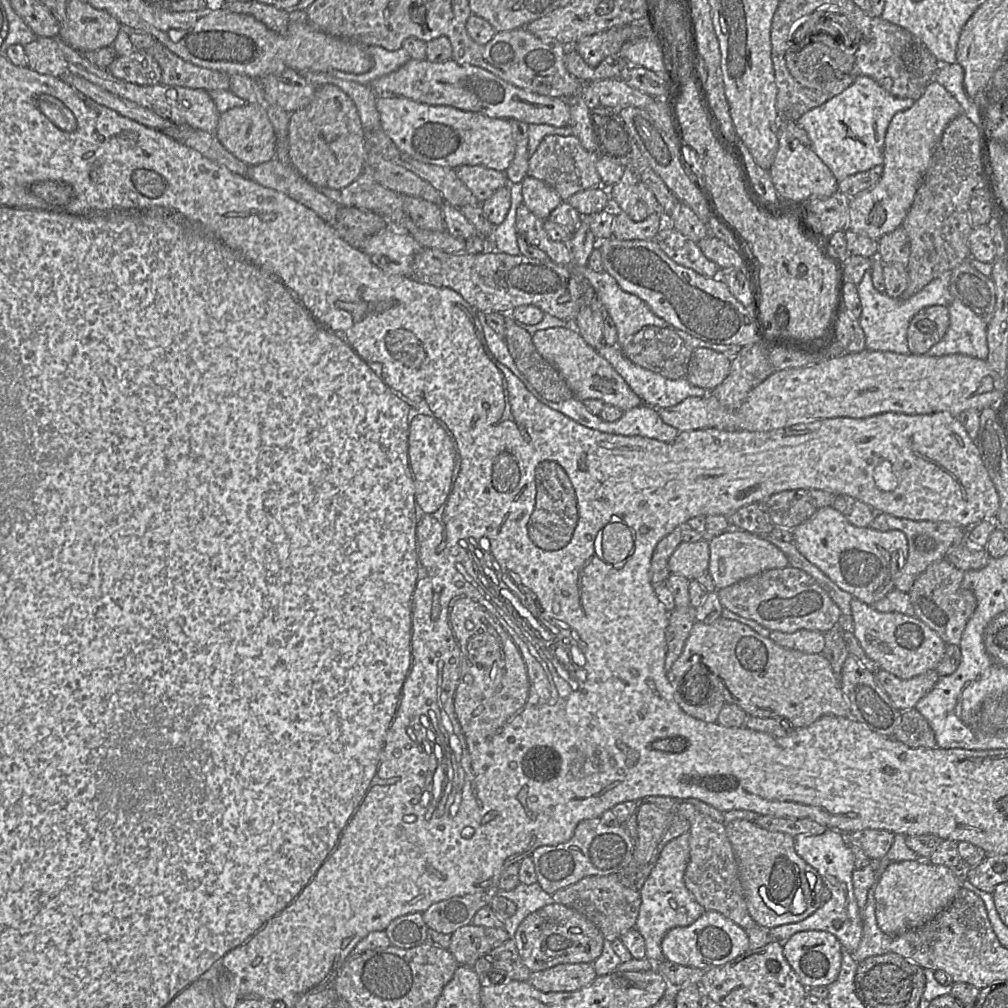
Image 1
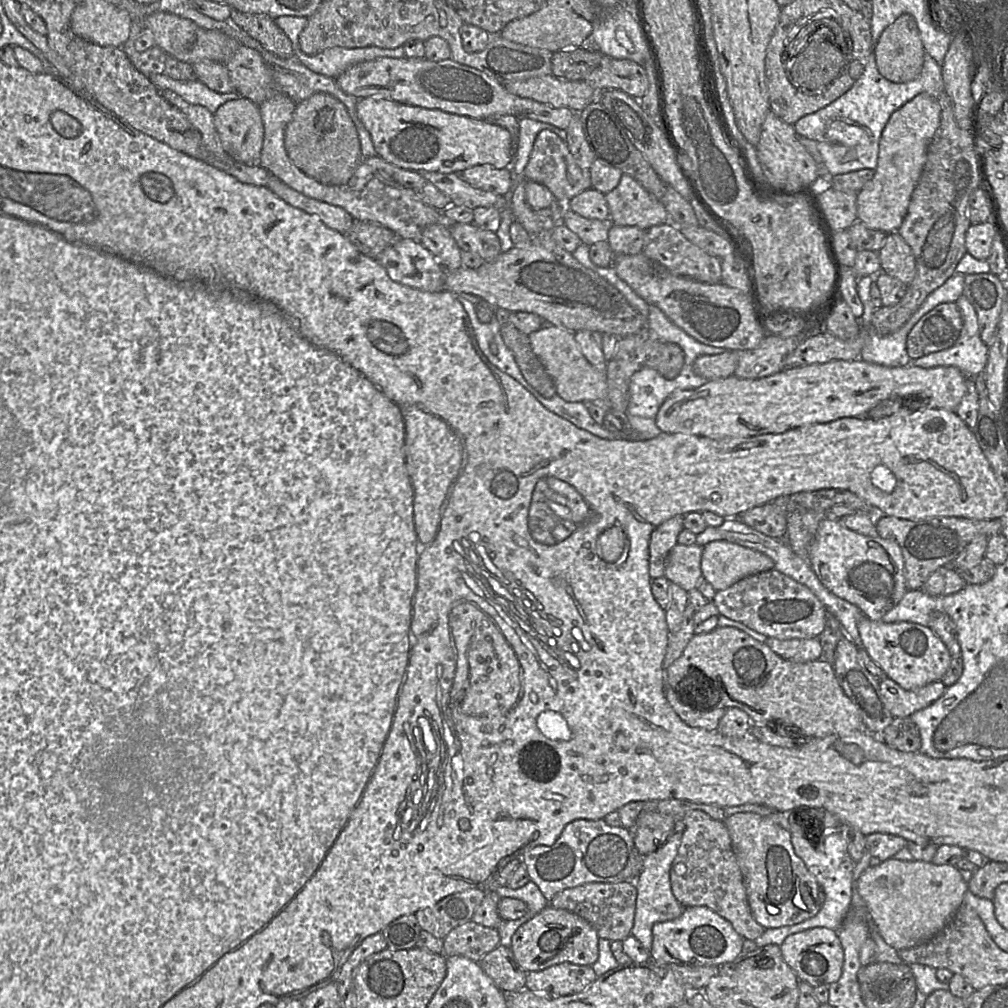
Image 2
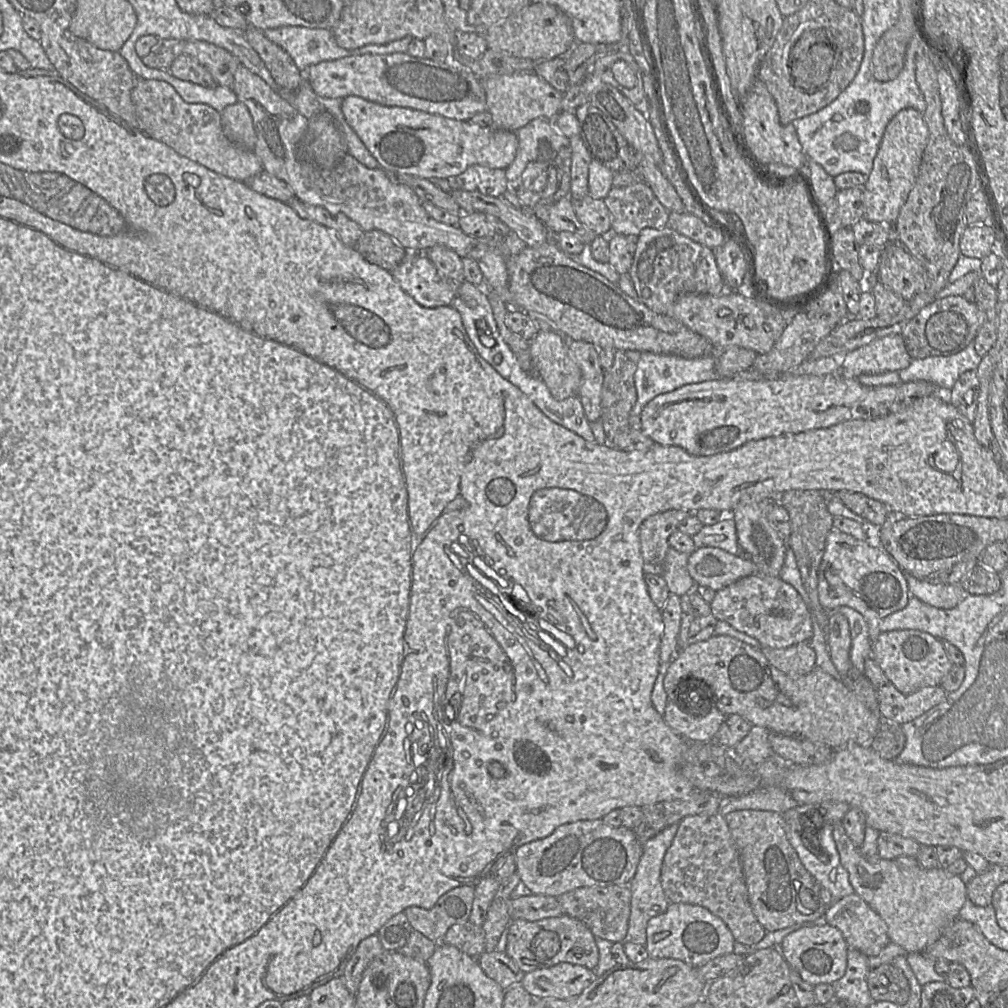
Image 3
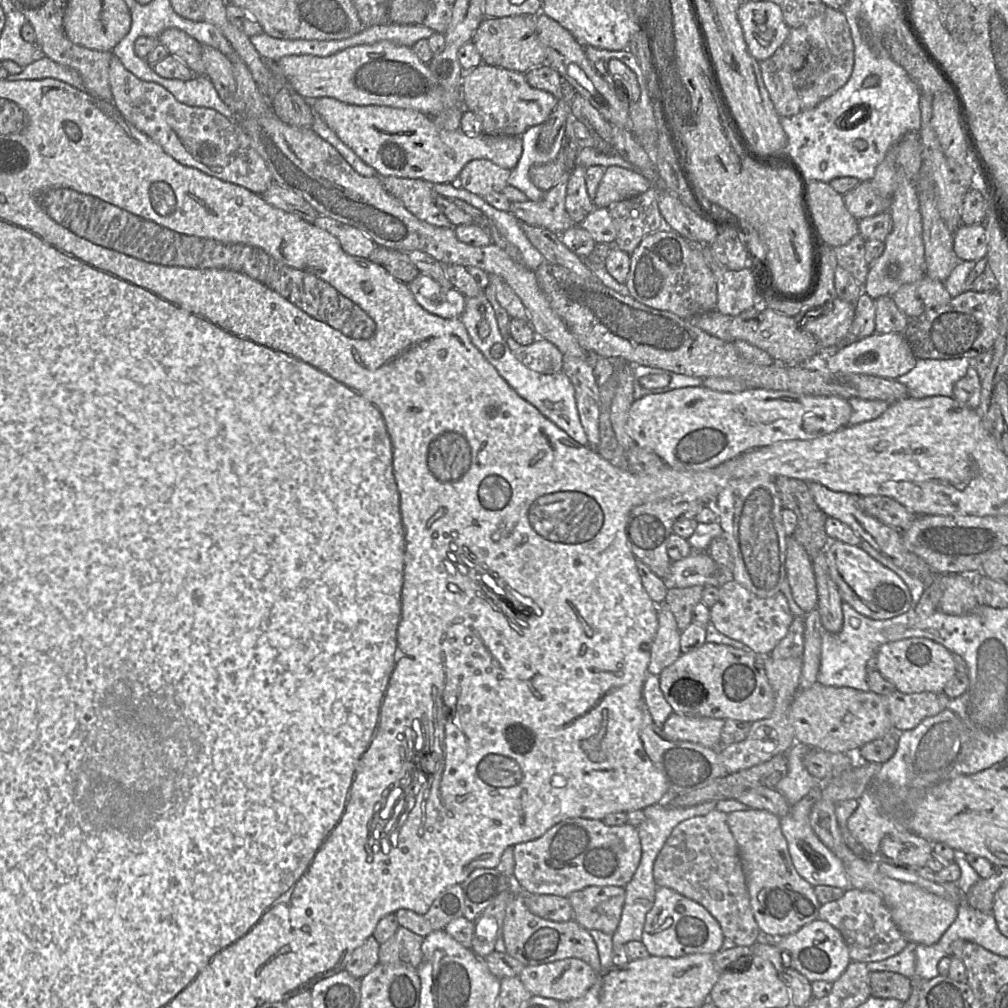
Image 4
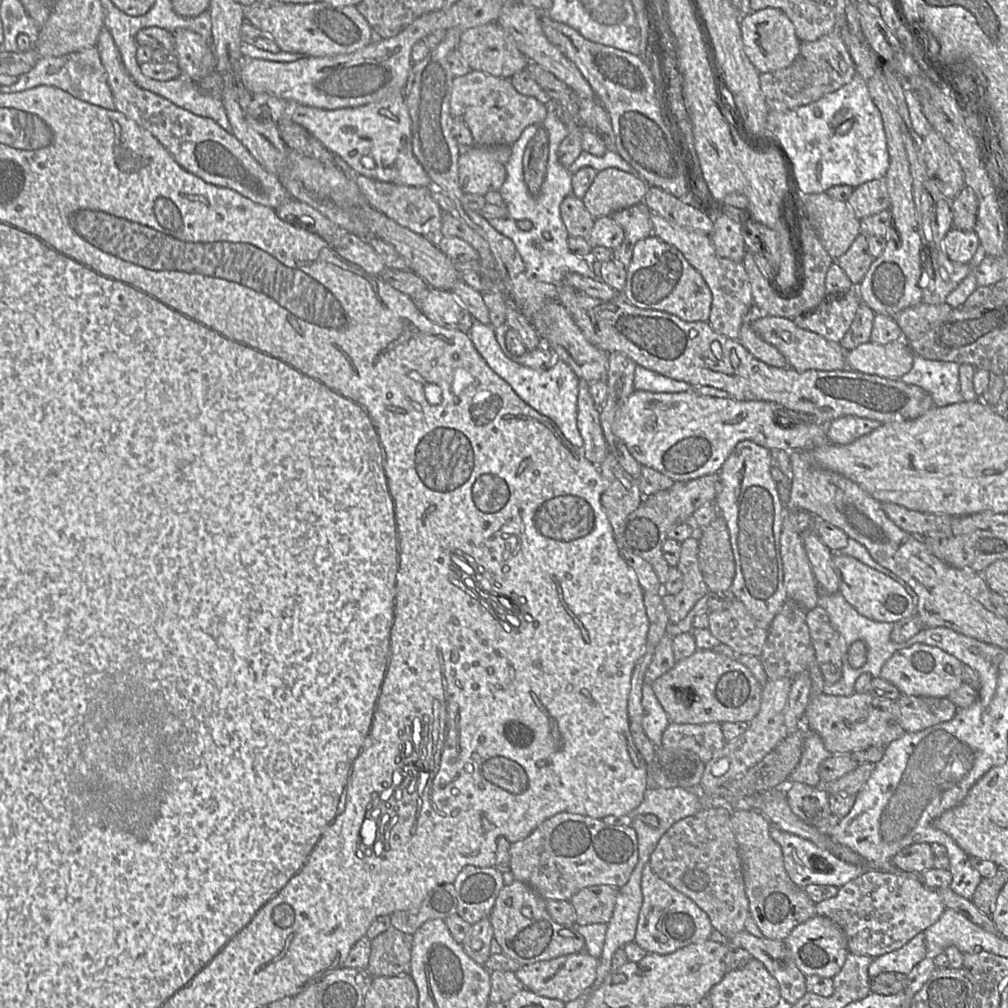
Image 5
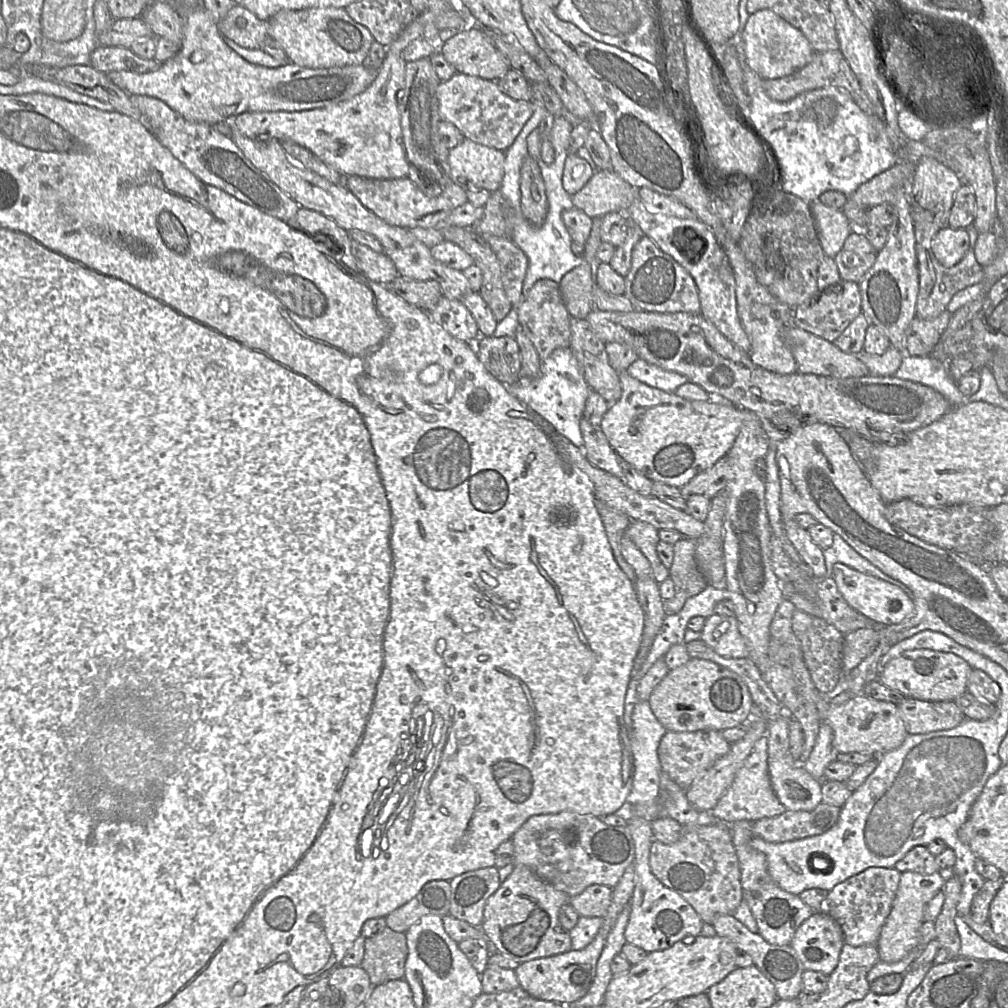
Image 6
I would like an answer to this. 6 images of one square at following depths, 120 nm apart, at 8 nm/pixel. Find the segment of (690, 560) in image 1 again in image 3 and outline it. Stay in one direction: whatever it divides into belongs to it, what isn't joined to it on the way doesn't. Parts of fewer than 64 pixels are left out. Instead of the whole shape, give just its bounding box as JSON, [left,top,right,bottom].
[662,547,695,596]

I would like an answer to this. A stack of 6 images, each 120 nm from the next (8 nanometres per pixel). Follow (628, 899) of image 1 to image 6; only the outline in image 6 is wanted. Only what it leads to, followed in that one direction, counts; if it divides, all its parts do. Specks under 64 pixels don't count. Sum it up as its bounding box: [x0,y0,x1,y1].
[570,884,612,918]

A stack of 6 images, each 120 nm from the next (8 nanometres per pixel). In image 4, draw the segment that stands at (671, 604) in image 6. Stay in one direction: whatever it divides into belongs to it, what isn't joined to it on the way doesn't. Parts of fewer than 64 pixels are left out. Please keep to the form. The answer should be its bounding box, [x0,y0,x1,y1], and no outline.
[662,585,705,631]

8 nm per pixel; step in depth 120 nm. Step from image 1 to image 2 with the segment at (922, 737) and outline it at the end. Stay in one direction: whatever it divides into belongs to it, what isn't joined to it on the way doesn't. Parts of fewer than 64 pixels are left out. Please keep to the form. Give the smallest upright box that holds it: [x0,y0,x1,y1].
[872,717,921,752]

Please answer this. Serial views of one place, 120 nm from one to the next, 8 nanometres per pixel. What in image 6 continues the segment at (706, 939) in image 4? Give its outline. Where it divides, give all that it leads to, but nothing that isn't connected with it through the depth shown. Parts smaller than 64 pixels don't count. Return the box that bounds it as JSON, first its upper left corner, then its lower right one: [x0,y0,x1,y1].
[624,816,704,953]

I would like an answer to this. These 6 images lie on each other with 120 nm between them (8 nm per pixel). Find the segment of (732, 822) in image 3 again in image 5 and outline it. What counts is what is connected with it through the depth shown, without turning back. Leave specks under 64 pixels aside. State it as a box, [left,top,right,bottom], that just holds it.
[730,809,816,940]

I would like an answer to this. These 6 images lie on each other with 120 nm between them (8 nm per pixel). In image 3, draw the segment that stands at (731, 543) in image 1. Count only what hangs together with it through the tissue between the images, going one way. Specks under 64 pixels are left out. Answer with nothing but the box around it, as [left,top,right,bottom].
[687,548,757,591]

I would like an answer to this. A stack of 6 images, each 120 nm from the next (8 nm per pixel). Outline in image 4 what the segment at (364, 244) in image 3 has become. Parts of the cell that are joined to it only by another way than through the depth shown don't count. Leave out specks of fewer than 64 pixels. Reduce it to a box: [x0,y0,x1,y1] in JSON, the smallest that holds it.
[368,246,419,284]

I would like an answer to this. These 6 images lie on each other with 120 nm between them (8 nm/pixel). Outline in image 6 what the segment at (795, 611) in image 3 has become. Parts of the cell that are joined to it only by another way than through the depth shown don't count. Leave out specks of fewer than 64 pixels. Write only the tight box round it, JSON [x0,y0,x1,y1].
[700,613,749,658]

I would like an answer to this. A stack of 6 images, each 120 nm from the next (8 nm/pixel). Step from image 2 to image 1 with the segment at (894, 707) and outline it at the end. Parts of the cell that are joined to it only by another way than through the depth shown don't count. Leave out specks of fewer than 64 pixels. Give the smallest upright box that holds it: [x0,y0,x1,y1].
[875,670,940,711]

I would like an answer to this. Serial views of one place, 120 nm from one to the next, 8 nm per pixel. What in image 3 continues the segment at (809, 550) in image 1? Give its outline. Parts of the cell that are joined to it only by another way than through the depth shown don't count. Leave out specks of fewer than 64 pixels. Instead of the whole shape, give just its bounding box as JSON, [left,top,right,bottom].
[817,528,911,647]

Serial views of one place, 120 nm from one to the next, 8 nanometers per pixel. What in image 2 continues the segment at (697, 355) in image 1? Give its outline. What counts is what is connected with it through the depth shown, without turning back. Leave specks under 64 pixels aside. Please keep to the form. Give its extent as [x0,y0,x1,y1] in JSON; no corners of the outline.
[694,351,738,379]

